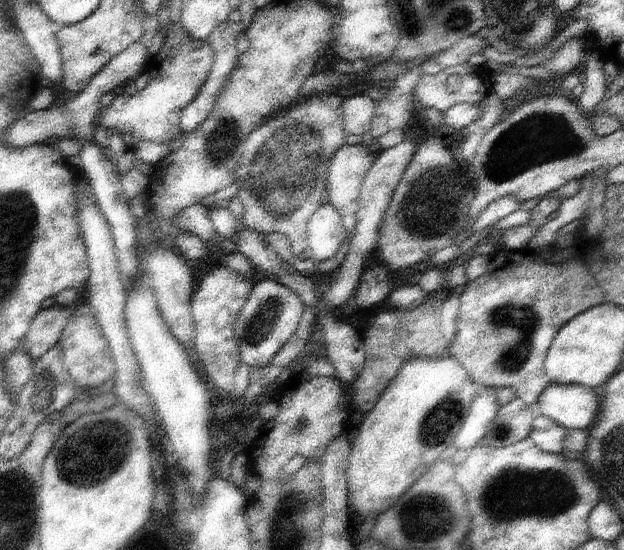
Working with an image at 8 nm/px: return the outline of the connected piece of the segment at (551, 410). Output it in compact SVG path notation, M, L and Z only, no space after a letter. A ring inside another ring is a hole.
M549 384L541 398L541 414L553 418L569 430L593 428L603 412L599 390L575 384Z

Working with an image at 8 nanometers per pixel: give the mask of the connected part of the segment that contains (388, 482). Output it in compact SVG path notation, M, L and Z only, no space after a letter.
M451 354L433 360L413 358L405 362L399 374L379 396L371 412L365 414L365 418L359 424L359 434L357 438L353 438L353 452L349 456L349 466L347 466L347 508L351 512L351 518L361 522L367 516L379 516L389 508L393 508L395 502L423 474L429 472L429 468L439 460L439 454L447 446L453 446L477 394L479 392L475 390L473 380Z

